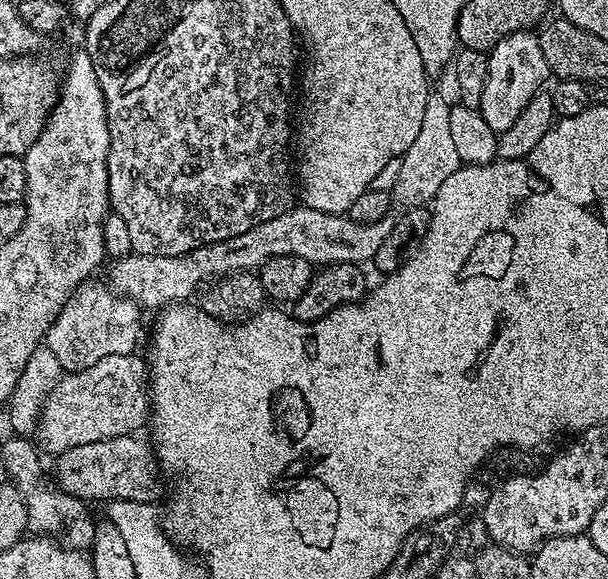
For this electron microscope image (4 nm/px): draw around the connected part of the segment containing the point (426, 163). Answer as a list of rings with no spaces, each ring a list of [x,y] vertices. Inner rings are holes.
[[[428,95],[425,102],[425,114],[421,118],[421,130],[417,133],[417,138],[402,154],[400,174],[395,179],[393,189],[393,200],[404,209],[417,207],[419,205],[430,205],[435,199],[437,190],[441,190],[441,182],[449,178],[461,166],[457,146],[453,142],[449,131],[449,110],[451,104],[443,96]]]

